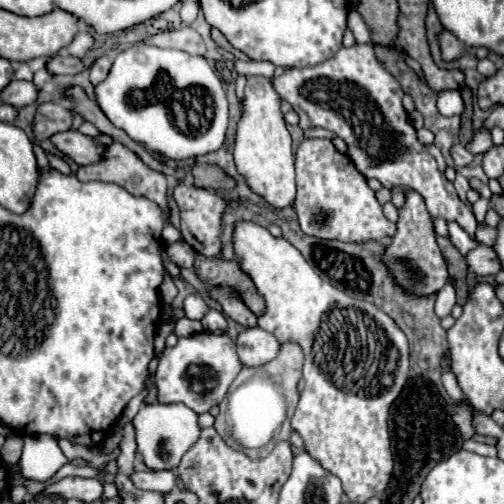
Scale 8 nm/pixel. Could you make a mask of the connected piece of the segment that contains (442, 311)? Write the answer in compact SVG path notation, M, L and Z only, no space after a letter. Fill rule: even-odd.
M446 283L438 295L436 295L436 315L442 319L446 315L450 315L452 307L456 305L456 295L454 295L454 287L452 283Z

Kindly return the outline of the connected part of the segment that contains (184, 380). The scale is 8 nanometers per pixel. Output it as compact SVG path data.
M202 331L190 337L180 337L172 349L164 351L158 371L154 375L158 403L184 403L194 413L202 415L226 397L226 391L234 377L240 373L240 369L242 363L236 355L236 345L226 333L214 335Z

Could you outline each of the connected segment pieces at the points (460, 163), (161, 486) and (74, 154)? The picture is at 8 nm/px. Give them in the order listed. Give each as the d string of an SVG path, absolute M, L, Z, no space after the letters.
M452 145L450 147L450 157L452 157L456 167L464 167L464 165L468 165L472 161L472 155L462 145Z
M132 471L130 479L138 489L168 493L176 487L178 475L172 471Z
M64 131L60 135L54 135L52 143L78 165L100 163L106 151L106 145L96 143L92 137L82 135L80 131Z

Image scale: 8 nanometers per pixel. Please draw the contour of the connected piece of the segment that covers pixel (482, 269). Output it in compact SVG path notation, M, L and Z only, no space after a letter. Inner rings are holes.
M478 245L476 249L472 249L468 255L466 255L466 261L468 261L468 267L476 273L476 275L496 275L500 271L500 261L496 259L496 253L492 247L486 247L486 245Z

